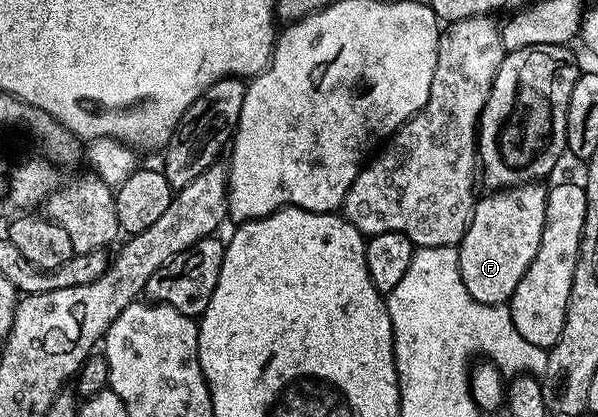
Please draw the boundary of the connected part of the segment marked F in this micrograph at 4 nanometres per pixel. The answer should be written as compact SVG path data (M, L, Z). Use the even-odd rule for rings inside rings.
M531 183L490 191L487 197L477 198L470 225L456 246L462 282L476 303L506 305L516 291L516 283L524 279L524 271L540 251L547 192L545 184Z

